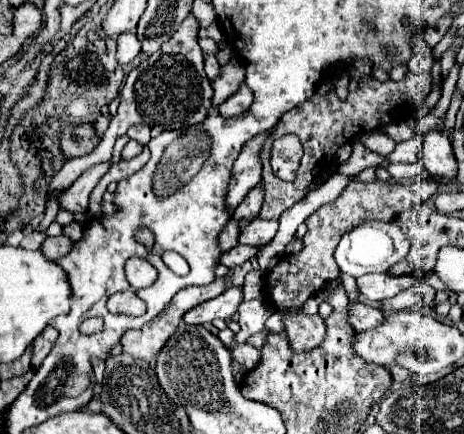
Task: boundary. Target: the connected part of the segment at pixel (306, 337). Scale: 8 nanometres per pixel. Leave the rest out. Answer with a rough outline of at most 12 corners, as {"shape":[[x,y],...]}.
{"shape":[[286,316],[294,350],[320,346],[326,334],[322,316]]}

